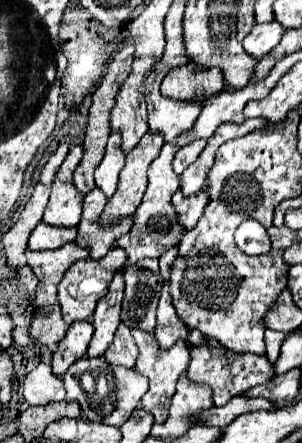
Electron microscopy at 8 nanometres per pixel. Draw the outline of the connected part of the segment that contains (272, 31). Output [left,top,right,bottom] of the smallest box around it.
[243,22,285,60]

